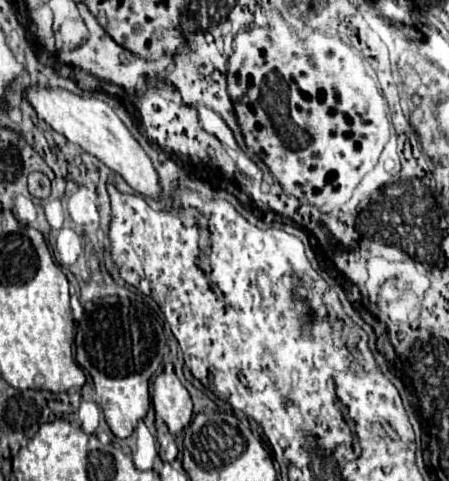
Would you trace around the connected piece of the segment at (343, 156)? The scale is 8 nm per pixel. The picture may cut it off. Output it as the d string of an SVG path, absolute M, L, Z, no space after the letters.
M278 13L268 27L252 27L236 35L234 53L228 61L228 93L246 145L268 165L288 195L308 201L322 213L330 213L350 199L390 139L386 99L356 49L340 37L320 31L308 33L302 41Z

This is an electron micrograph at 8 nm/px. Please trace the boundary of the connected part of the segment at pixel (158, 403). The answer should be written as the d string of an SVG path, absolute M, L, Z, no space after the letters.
M162 371L152 385L155 414L164 419L170 433L180 433L192 417L192 399L174 371Z

